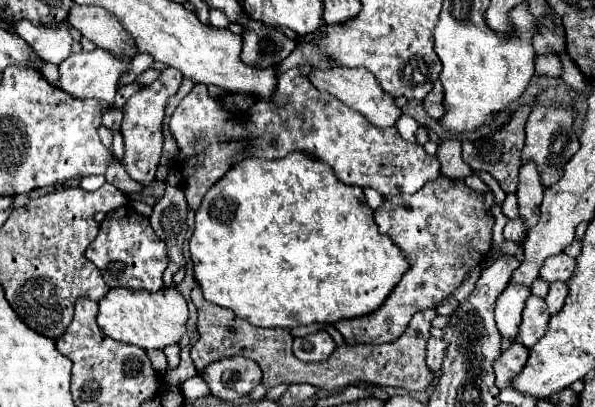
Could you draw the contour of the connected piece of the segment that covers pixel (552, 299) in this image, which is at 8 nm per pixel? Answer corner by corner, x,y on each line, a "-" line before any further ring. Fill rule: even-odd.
552,282
550,284
550,290
546,294
546,304
548,304
548,310
550,314
556,314
560,312
560,308
564,306
564,300
566,300
566,294
568,294
568,288
566,288
566,282

